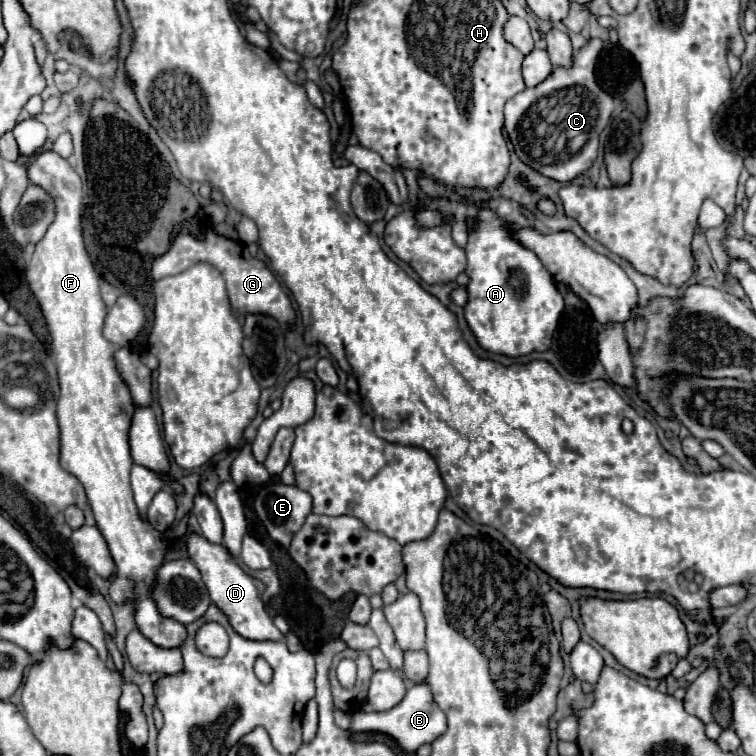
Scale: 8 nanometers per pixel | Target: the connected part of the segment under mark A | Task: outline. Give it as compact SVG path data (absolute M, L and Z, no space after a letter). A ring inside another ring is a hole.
M478 208L474 214L474 228L464 248L468 256L466 274L470 278L470 300L464 308L464 316L484 350L506 356L548 350L552 332L564 310L564 298L552 274L530 248L516 240L514 230L516 226L512 222L498 218L490 208Z

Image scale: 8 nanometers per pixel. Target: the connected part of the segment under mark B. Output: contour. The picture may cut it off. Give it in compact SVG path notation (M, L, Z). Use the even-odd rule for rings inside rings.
M426 682L414 684L400 704L396 704L392 710L386 712L354 712L350 722L350 732L384 732L398 740L398 744L406 752L416 752L422 744L430 744L436 740L436 736L442 736L446 732L446 714L440 710L440 706L432 698L432 690Z

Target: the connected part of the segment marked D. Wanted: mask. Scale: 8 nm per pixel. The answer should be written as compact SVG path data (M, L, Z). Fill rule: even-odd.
M188 534L184 538L184 546L186 546L186 552L190 556L190 560L198 566L200 574L202 574L202 580L208 588L208 594L212 598L212 602L224 612L228 614L230 618L230 624L232 628L248 638L248 640L282 640L284 636L280 634L280 630L274 626L272 618L268 616L266 608L264 608L264 602L260 598L260 590L254 582L252 576L248 576L240 564L236 562L236 558L228 552L226 546L222 544L212 544L208 542L204 536L200 534Z

